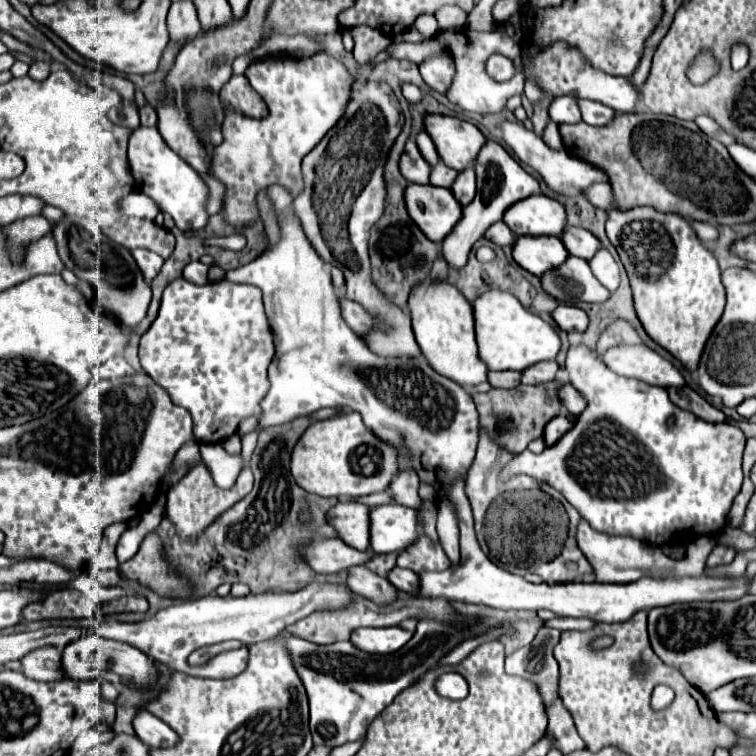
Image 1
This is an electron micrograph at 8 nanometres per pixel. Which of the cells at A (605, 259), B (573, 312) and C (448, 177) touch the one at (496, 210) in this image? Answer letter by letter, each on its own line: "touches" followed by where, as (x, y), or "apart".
A: apart
B: apart
C: apart

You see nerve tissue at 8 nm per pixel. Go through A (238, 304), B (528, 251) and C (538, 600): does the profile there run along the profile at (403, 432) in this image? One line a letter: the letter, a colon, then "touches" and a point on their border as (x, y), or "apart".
A: touches (272, 335)
B: apart
C: touches (456, 517)

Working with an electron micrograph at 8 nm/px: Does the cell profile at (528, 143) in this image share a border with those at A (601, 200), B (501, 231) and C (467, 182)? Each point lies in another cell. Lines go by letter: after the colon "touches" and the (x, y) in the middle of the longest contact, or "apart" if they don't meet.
A: touches (593, 183)
B: apart
C: apart

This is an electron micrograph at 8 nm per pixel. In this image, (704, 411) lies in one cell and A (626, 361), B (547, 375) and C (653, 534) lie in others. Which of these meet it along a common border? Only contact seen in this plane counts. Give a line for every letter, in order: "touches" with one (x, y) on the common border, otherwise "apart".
A: touches (676, 387)
B: apart
C: touches (691, 411)

